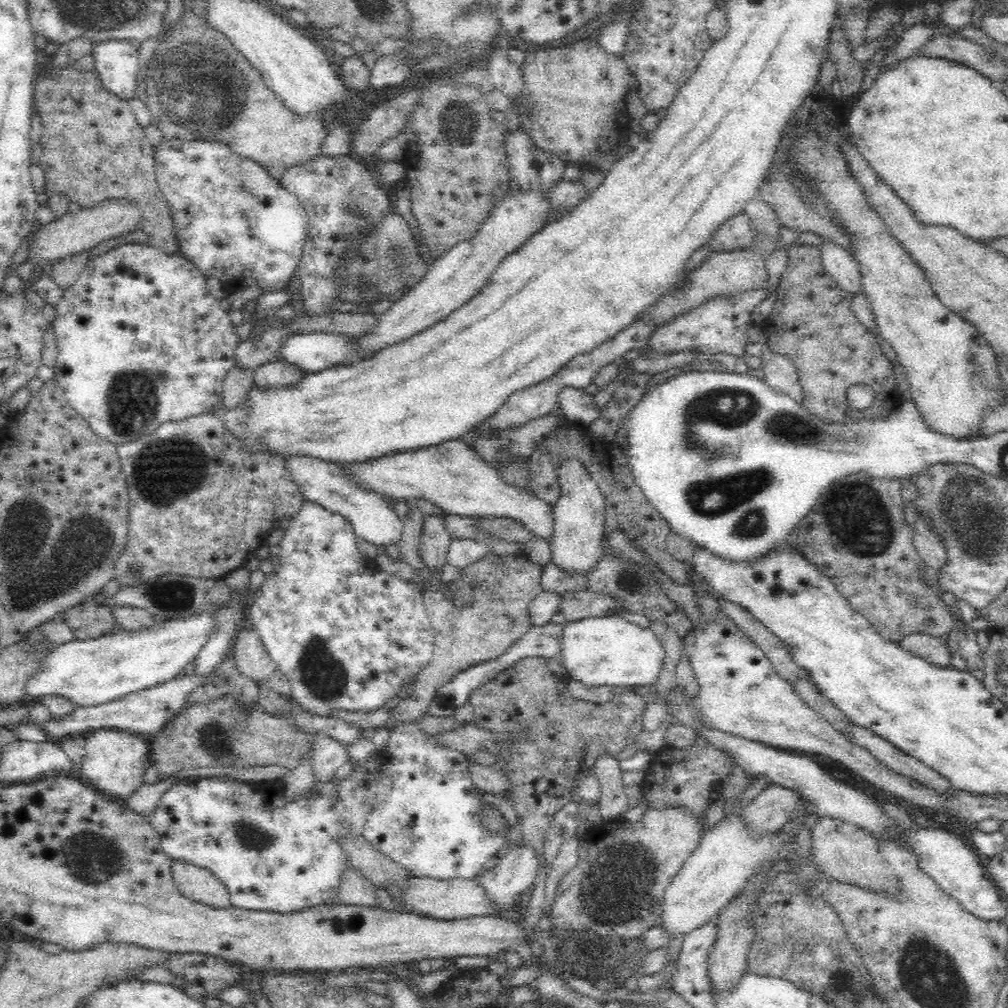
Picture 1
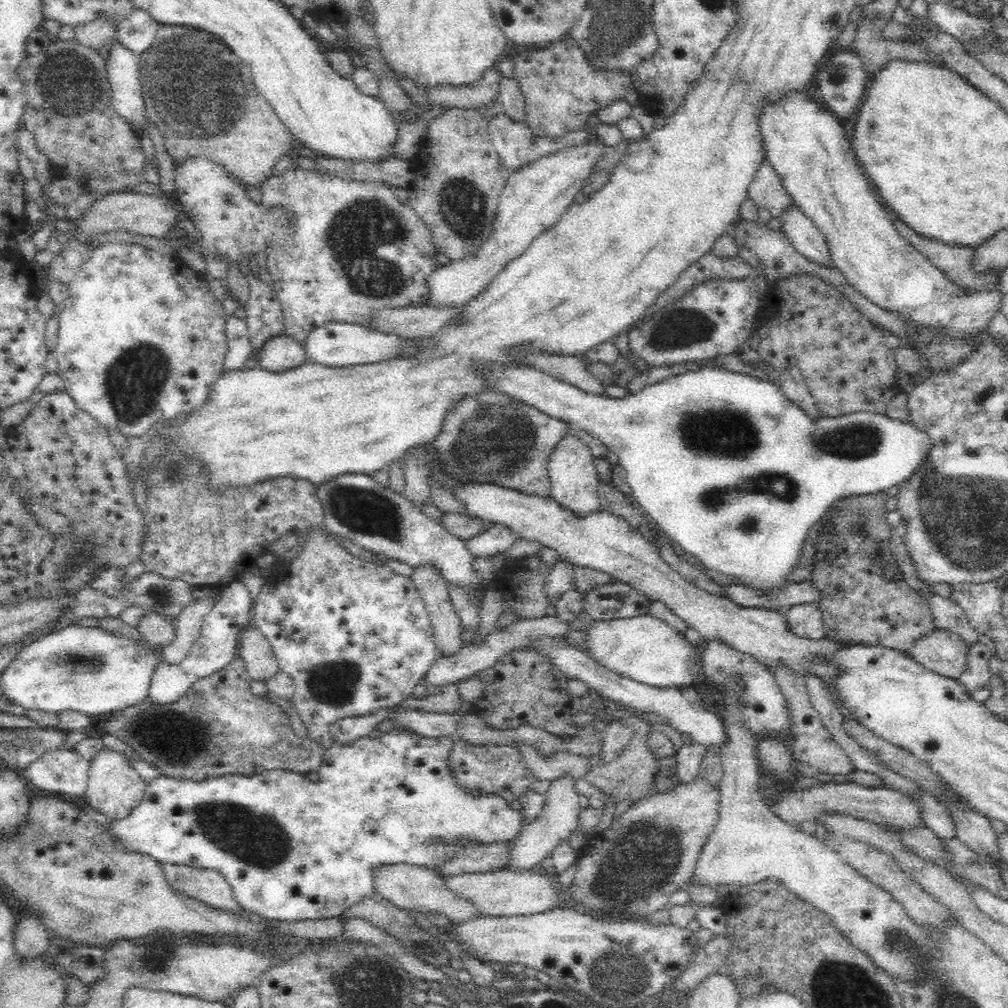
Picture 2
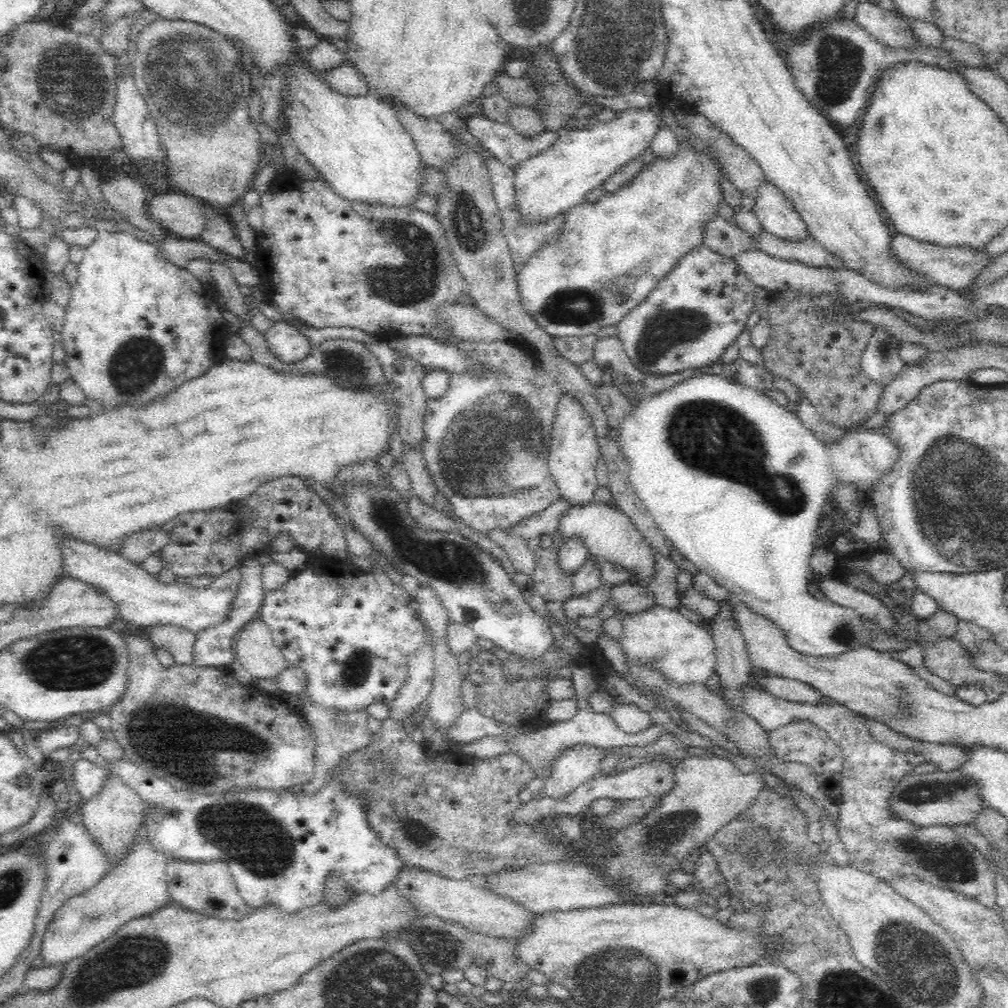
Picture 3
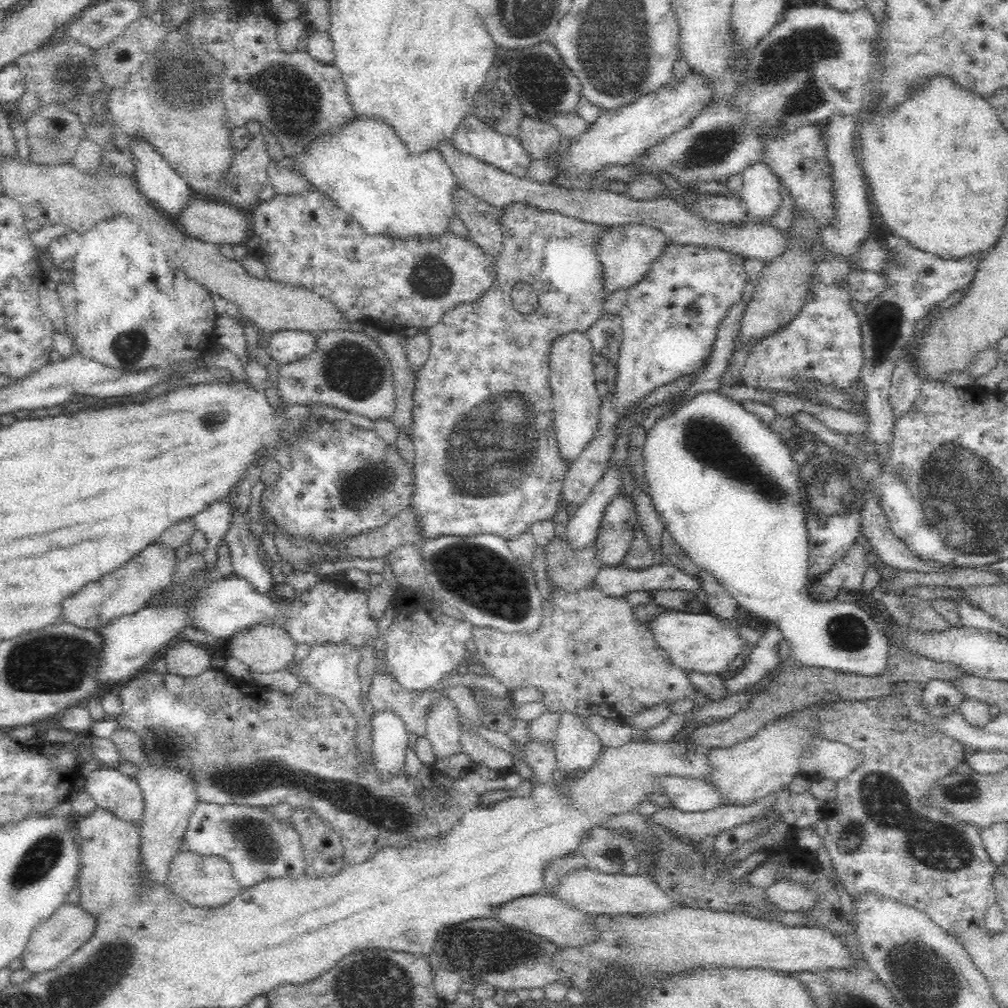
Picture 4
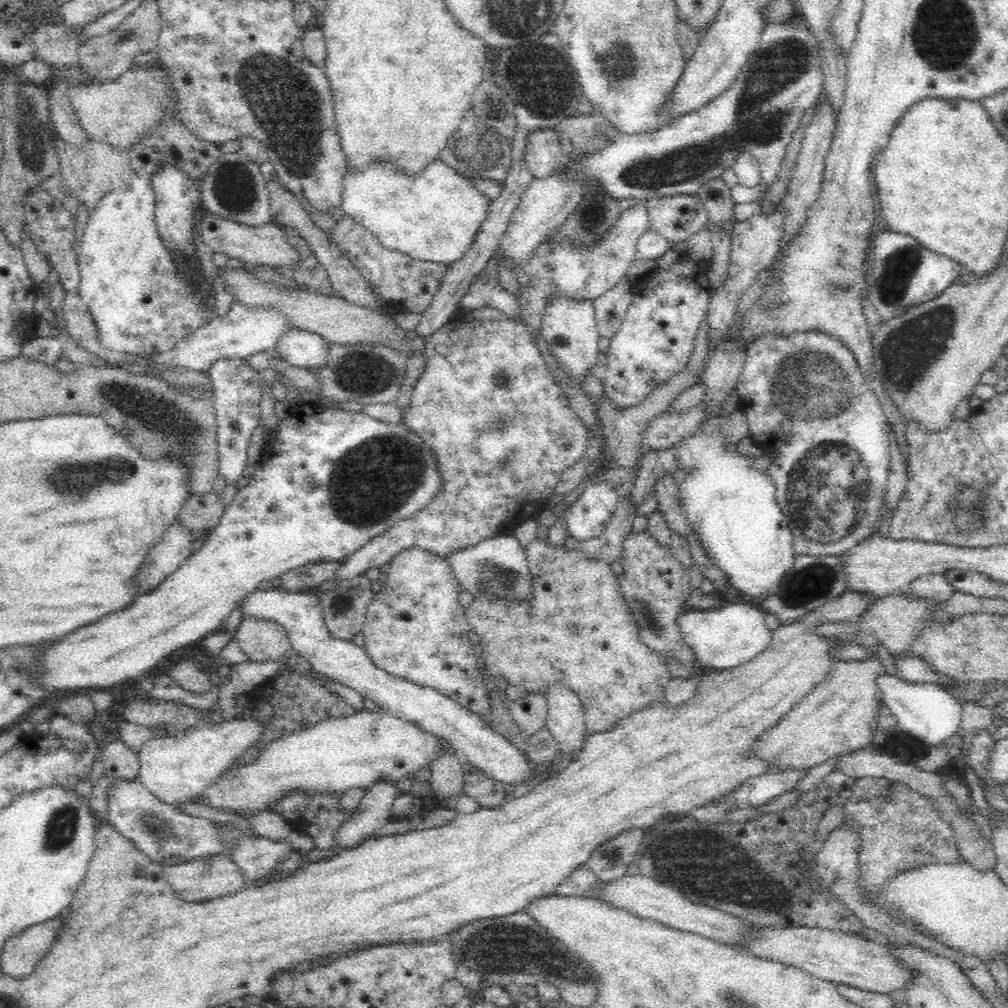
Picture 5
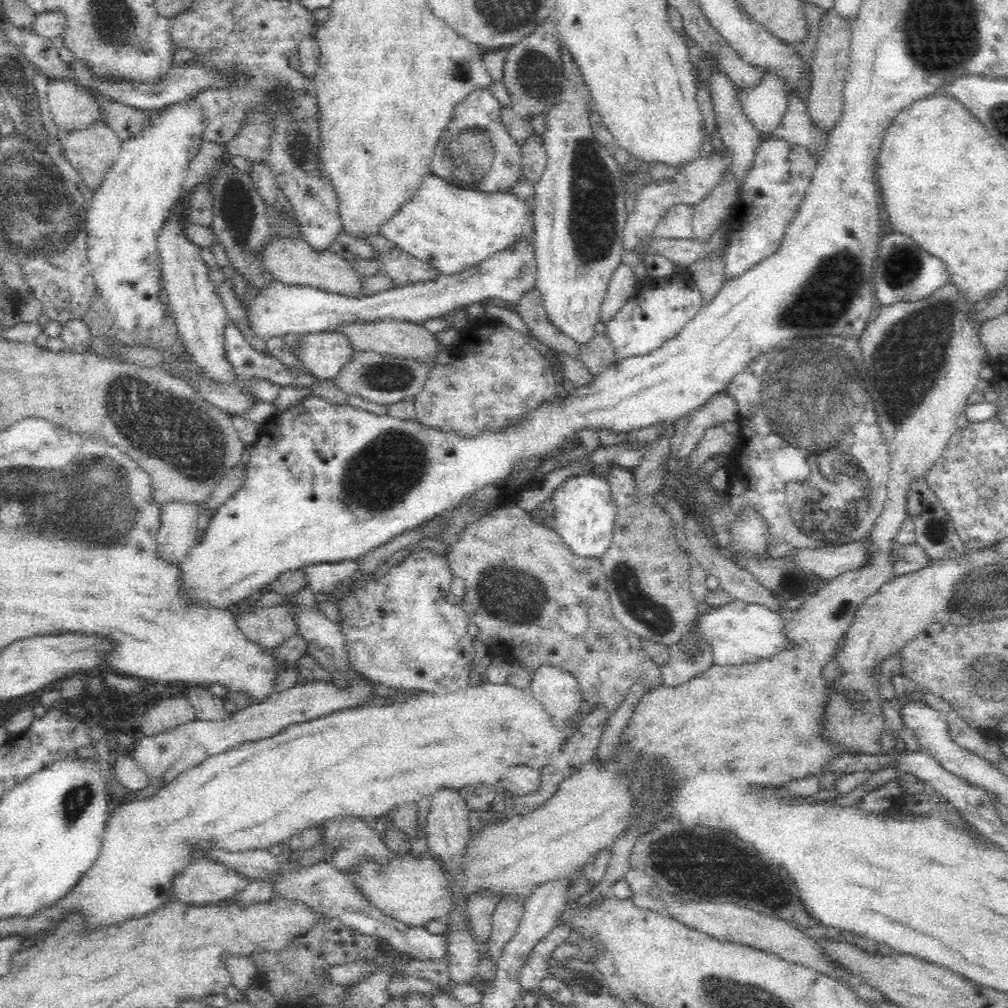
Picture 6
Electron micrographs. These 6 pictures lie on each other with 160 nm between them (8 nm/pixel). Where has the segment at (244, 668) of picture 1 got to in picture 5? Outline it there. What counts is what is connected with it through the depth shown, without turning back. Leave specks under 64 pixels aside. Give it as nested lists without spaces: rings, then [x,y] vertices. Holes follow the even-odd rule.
[[[244,615],[233,632],[232,638],[248,658],[275,659],[291,649],[288,631],[272,618]]]

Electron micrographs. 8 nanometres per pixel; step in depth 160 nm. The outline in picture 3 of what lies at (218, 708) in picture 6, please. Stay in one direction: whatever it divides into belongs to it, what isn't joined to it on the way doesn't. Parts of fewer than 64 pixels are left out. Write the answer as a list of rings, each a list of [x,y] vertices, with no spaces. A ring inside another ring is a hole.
[[[160,625],[152,626],[146,637],[155,647],[163,647],[170,652],[176,665],[192,665],[196,662],[196,635],[193,632],[183,627]]]

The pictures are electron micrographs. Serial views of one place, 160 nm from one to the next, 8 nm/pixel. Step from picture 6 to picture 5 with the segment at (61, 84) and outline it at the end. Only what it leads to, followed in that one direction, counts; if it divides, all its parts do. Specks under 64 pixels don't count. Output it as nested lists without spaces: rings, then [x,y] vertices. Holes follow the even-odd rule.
[[[164,65],[156,70],[128,70],[124,71],[118,80],[106,81],[102,84],[84,84],[70,86],[63,90],[63,97],[68,100],[71,113],[74,114],[82,130],[89,137],[101,142],[108,142],[130,148],[132,142],[145,133],[151,124],[161,115],[164,107],[174,107],[177,112],[172,83],[164,77]]]

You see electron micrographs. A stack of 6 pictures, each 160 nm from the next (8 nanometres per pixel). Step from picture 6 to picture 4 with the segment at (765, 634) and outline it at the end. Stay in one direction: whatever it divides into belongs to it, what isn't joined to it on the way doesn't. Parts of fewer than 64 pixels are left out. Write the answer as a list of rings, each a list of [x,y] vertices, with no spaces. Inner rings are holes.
[[[667,610],[660,612],[651,623],[656,641],[663,648],[674,664],[680,668],[690,667],[701,673],[719,674],[724,672],[738,656],[746,654],[750,648],[756,648],[757,643],[750,644],[742,636],[742,628],[746,622],[743,616],[734,615],[733,619],[723,618],[712,612],[680,612]]]

